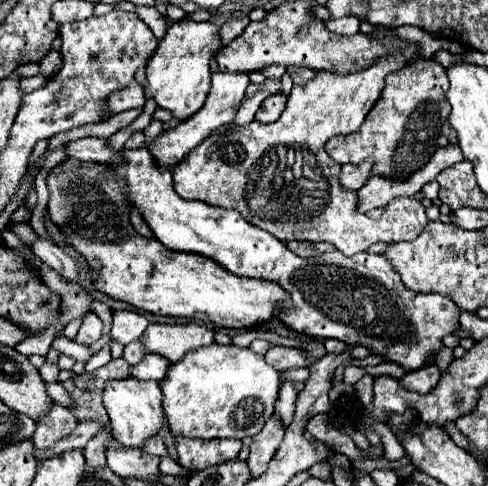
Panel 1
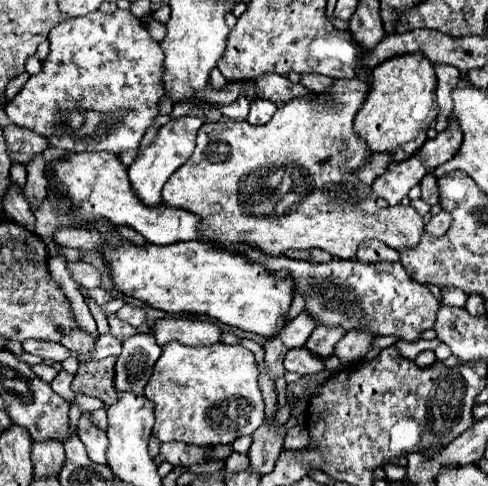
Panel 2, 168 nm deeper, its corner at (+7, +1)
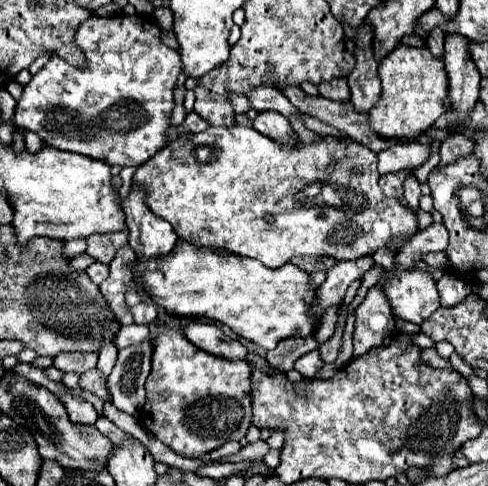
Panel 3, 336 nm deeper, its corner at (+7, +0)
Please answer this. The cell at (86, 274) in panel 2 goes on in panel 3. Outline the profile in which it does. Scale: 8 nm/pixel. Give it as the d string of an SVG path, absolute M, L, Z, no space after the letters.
M92 263L92 265L86 269L86 273L90 275L90 279L92 279L96 285L100 285L100 283L108 277L108 265L106 265L106 263Z

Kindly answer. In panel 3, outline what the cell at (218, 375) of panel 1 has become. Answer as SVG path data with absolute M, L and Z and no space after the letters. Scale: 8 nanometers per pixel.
M168 329L164 333L160 333L154 341L152 341L152 371L146 379L146 403L142 407L140 413L140 421L142 425L152 431L156 435L158 441L162 441L166 447L170 447L174 453L182 455L182 457L190 457L190 459L198 459L218 447L222 447L228 441L240 441L242 437L246 437L246 431L250 427L252 421L252 399L250 399L250 365L248 363L228 363L228 359L216 359L214 355L208 355L196 347L192 347L192 343L188 343L188 339L184 339L182 331L178 329Z

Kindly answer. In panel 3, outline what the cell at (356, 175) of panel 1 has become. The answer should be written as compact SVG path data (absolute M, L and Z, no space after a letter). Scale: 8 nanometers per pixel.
M398 143L390 149L384 149L378 153L378 173L396 173L402 169L414 171L416 167L424 165L432 155L430 145L422 143Z

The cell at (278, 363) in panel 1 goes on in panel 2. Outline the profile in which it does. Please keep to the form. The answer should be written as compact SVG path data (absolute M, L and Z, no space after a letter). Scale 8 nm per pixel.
M292 348L284 356L284 368L290 372L298 372L300 376L306 376L324 370L324 362L308 348Z

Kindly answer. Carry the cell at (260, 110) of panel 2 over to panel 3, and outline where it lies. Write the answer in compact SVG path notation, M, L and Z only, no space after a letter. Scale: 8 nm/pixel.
M262 111L258 113L258 117L252 121L254 129L270 139L274 139L276 143L290 143L294 145L296 143L296 135L290 127L290 123L276 111Z

